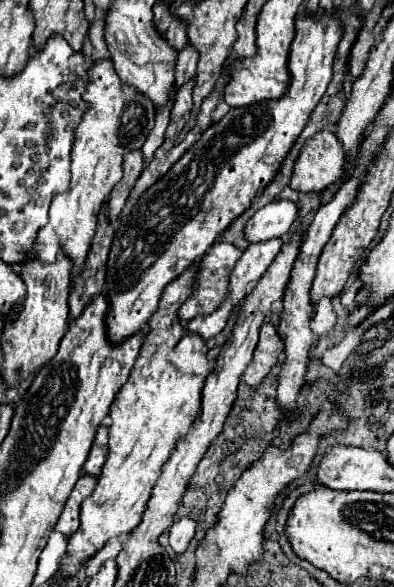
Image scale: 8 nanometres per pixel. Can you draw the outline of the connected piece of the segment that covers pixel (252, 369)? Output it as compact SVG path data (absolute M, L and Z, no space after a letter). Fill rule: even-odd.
M263 323L255 355L243 373L245 383L257 387L263 381L263 377L277 365L281 353L283 353L283 341L279 341L277 329L271 323Z

